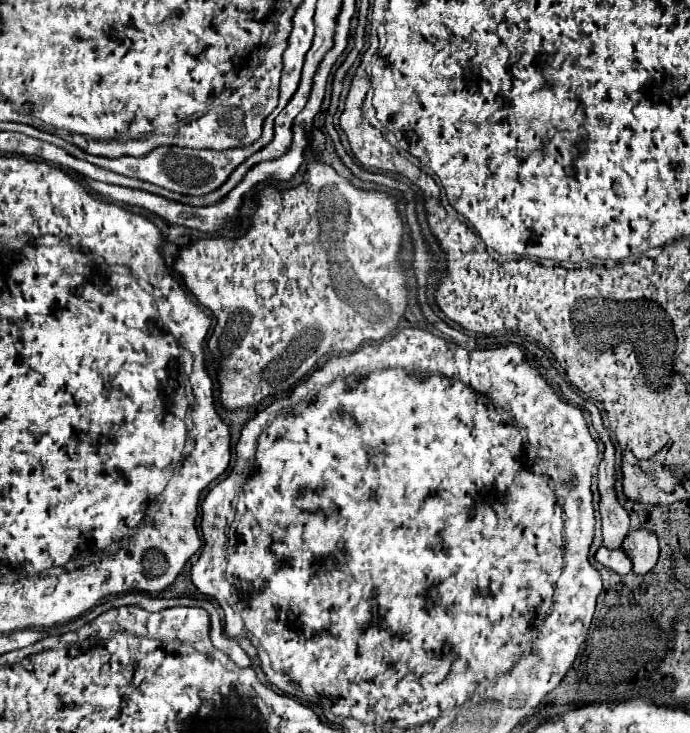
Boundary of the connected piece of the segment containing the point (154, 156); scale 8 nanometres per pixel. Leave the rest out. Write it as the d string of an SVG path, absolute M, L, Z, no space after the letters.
M279 99L279 105L263 123L263 135L255 143L251 143L251 147L233 147L231 151L199 151L199 149L189 149L189 147L155 147L155 151L149 151L149 155L135 157L135 163L131 163L131 177L161 185L169 191L177 191L177 193L185 193L185 195L209 193L209 191L217 189L219 185L223 185L225 179L229 177L229 173L243 159L247 159L249 155L253 155L255 151L259 151L273 139L273 119L287 103L289 103L289 99Z

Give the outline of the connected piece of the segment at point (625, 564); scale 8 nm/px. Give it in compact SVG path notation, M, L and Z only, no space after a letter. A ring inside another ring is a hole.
M601 545L597 549L597 553L595 553L595 559L601 565L617 571L619 575L627 575L631 571L631 559L627 559L627 555L623 555L623 549L621 547L617 551L607 551L607 547Z

